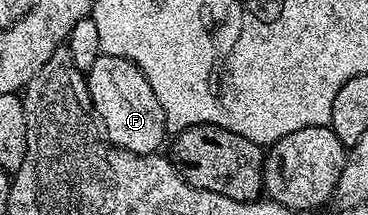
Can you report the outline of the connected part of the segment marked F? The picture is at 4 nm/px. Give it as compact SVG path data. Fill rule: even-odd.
M101 55L86 74L88 93L92 99L92 111L104 123L103 135L113 148L121 148L136 156L150 156L161 151L164 136L169 135L166 114L158 94L150 90L150 82L138 70L138 66L126 58Z

